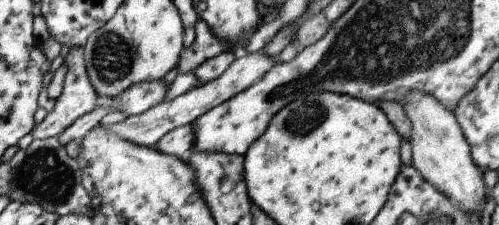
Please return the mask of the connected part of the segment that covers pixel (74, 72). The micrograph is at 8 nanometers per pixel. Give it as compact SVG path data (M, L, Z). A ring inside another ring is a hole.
M74 46L68 50L64 63L67 66L66 74L62 79L60 95L55 99L55 105L52 111L46 114L44 119L29 131L32 140L41 140L51 138L62 133L77 117L91 112L98 102L98 96L95 89L90 85L87 78L83 62L83 46Z

